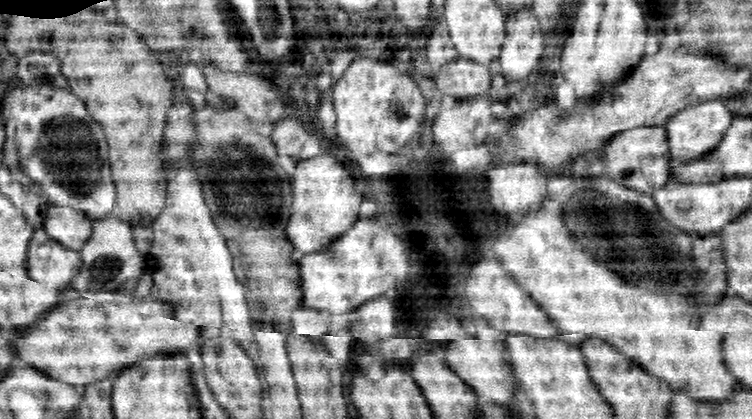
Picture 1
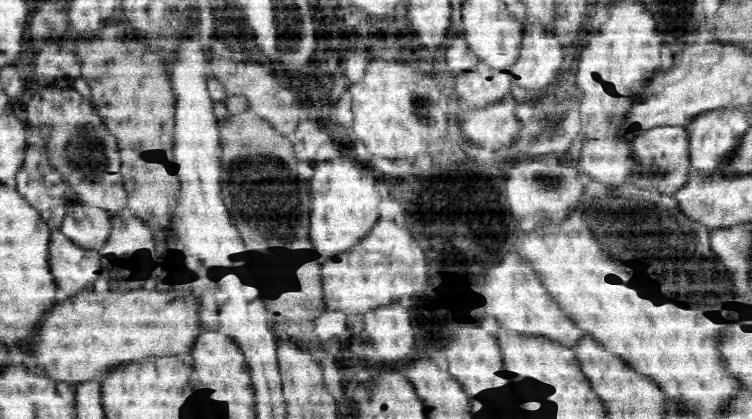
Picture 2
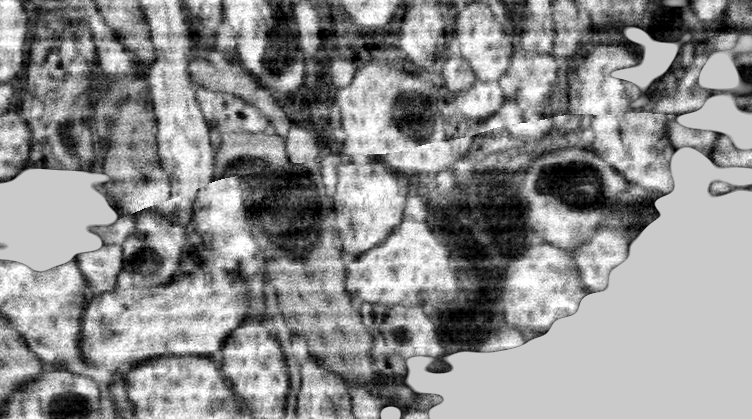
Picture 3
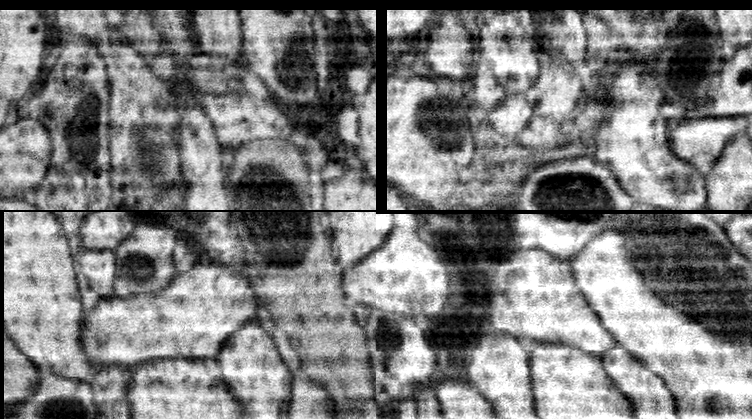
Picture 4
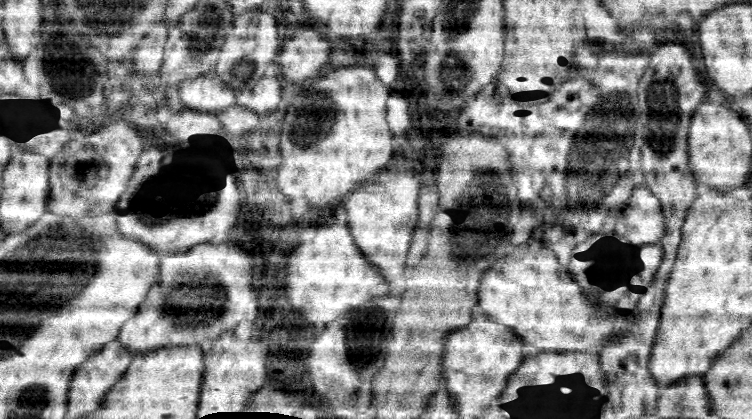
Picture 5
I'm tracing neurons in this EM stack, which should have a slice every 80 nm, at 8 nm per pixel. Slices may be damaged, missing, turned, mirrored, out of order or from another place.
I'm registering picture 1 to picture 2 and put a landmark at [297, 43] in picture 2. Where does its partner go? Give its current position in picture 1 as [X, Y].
[283, 42]

